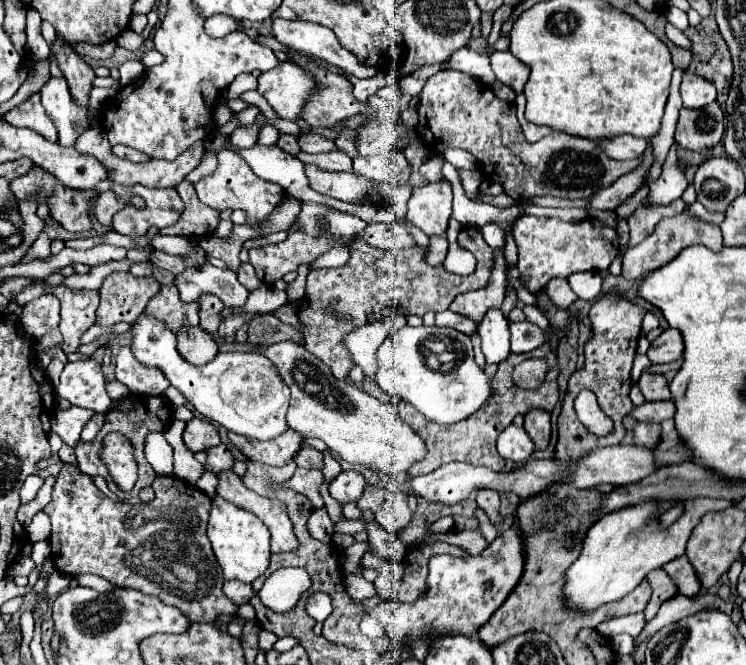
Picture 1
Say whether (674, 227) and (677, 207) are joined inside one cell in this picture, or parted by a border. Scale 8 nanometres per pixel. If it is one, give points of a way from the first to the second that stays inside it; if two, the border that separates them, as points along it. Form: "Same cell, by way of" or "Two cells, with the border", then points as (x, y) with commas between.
Two cells, with the border (639, 245), (655, 231), (657, 224), (662, 219), (677, 216), (677, 214), (681, 214), (681, 212), (686, 210)

